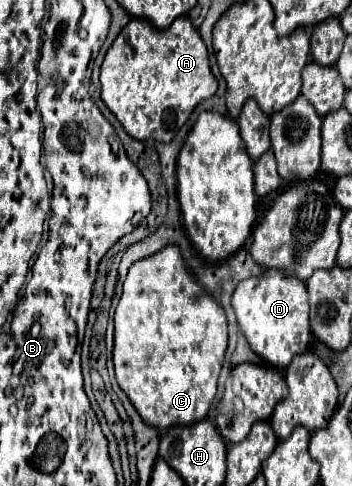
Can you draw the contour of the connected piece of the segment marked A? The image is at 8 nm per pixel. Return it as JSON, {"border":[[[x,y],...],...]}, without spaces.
{"border":[[[188,16],[176,18],[166,30],[156,30],[132,18],[110,46],[102,68],[102,100],[124,130],[136,140],[170,142],[184,126],[194,106],[216,94],[218,82],[208,66],[208,50]]]}

